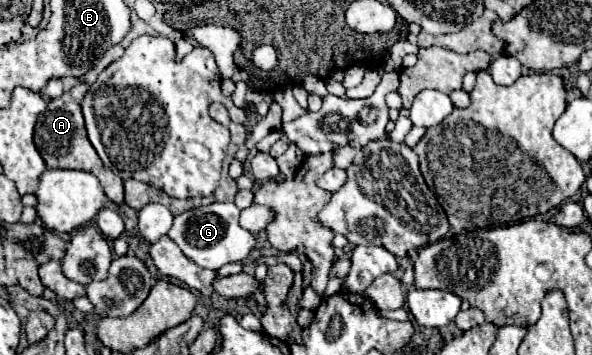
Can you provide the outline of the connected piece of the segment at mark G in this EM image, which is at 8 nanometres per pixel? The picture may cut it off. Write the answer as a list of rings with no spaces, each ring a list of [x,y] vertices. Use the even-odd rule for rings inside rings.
[[[212,202],[208,206],[190,208],[174,216],[174,224],[168,232],[168,238],[174,240],[178,248],[184,252],[184,256],[196,262],[198,266],[218,270],[224,264],[242,262],[256,244],[254,236],[238,224],[238,216],[240,216],[240,210],[236,208],[236,204]]]

